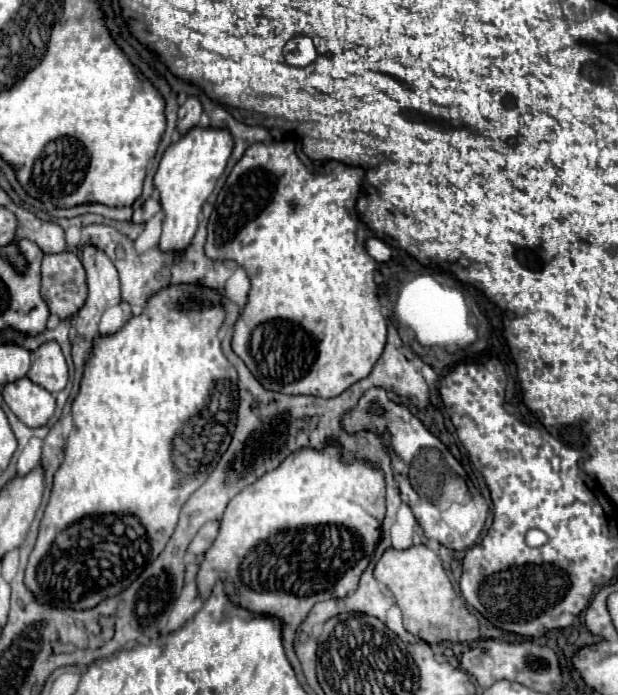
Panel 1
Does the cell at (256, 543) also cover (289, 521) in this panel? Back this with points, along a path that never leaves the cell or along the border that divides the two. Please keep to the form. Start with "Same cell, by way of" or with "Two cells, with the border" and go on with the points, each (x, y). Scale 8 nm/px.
Same cell, by way of (264, 523)

